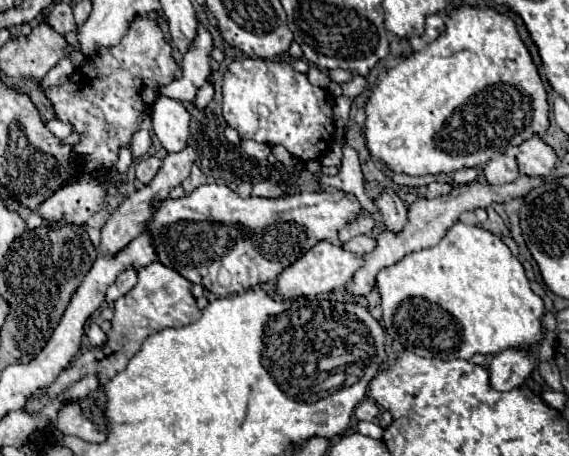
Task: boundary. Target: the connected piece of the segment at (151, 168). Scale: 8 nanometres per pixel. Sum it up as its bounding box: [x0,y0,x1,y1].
[137,155,161,185]

